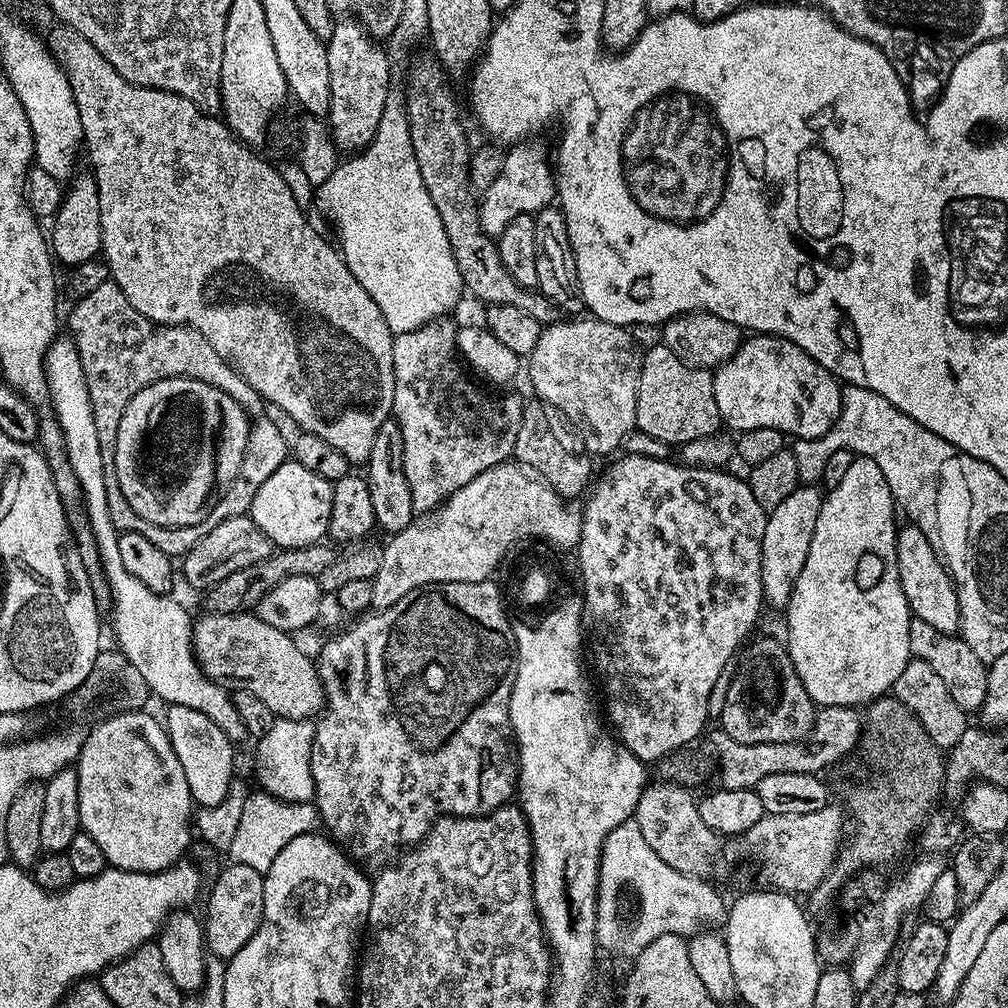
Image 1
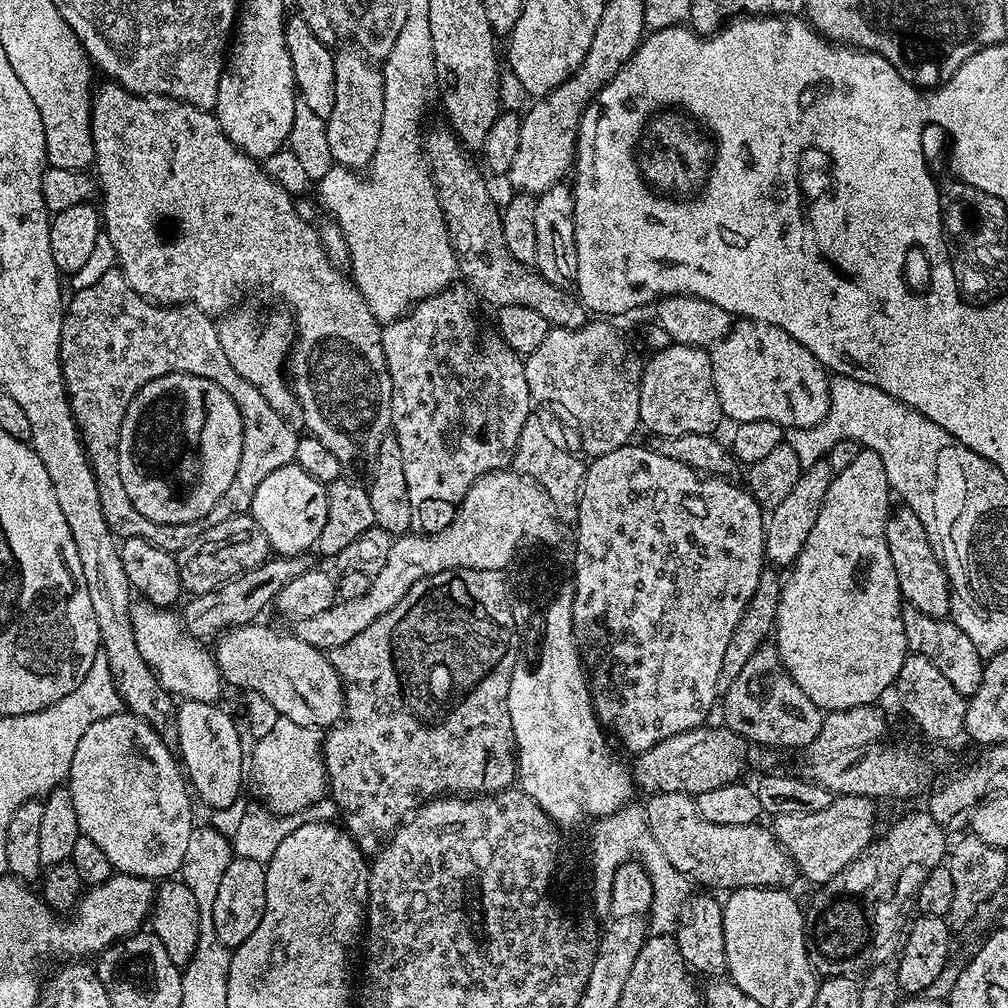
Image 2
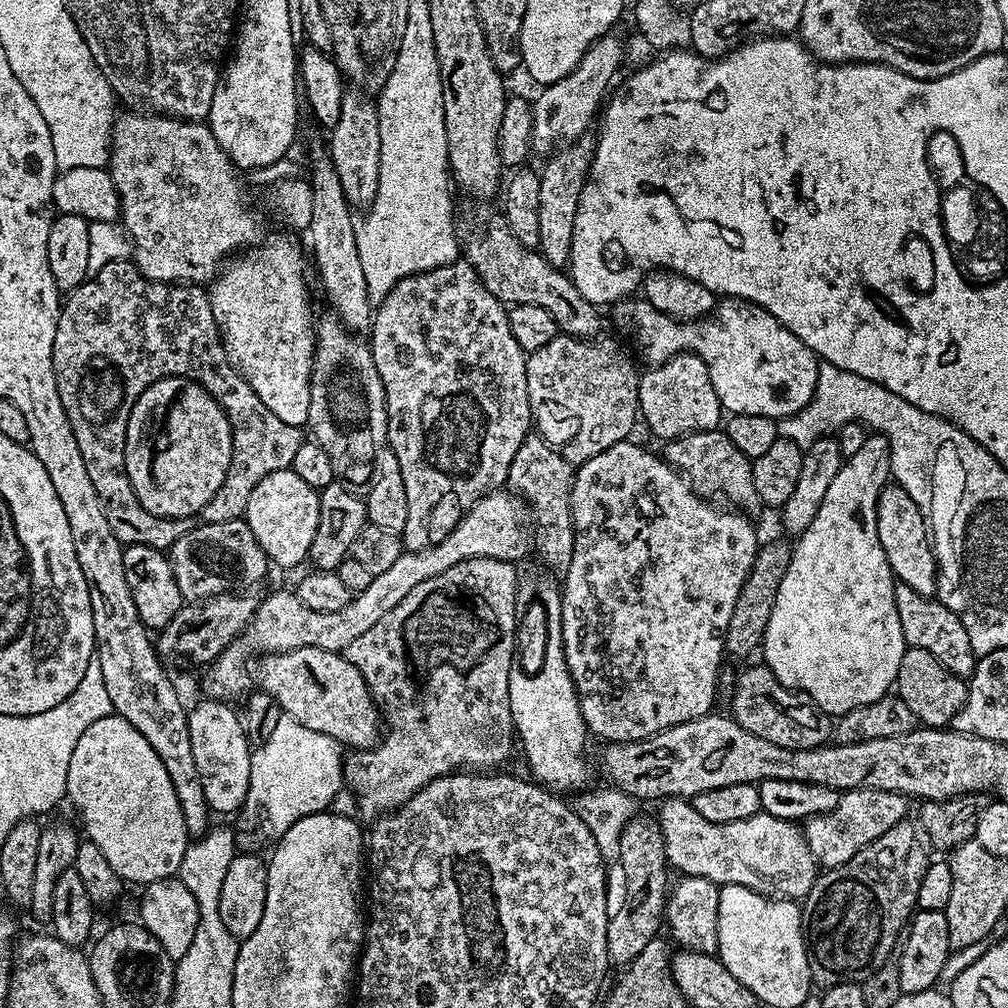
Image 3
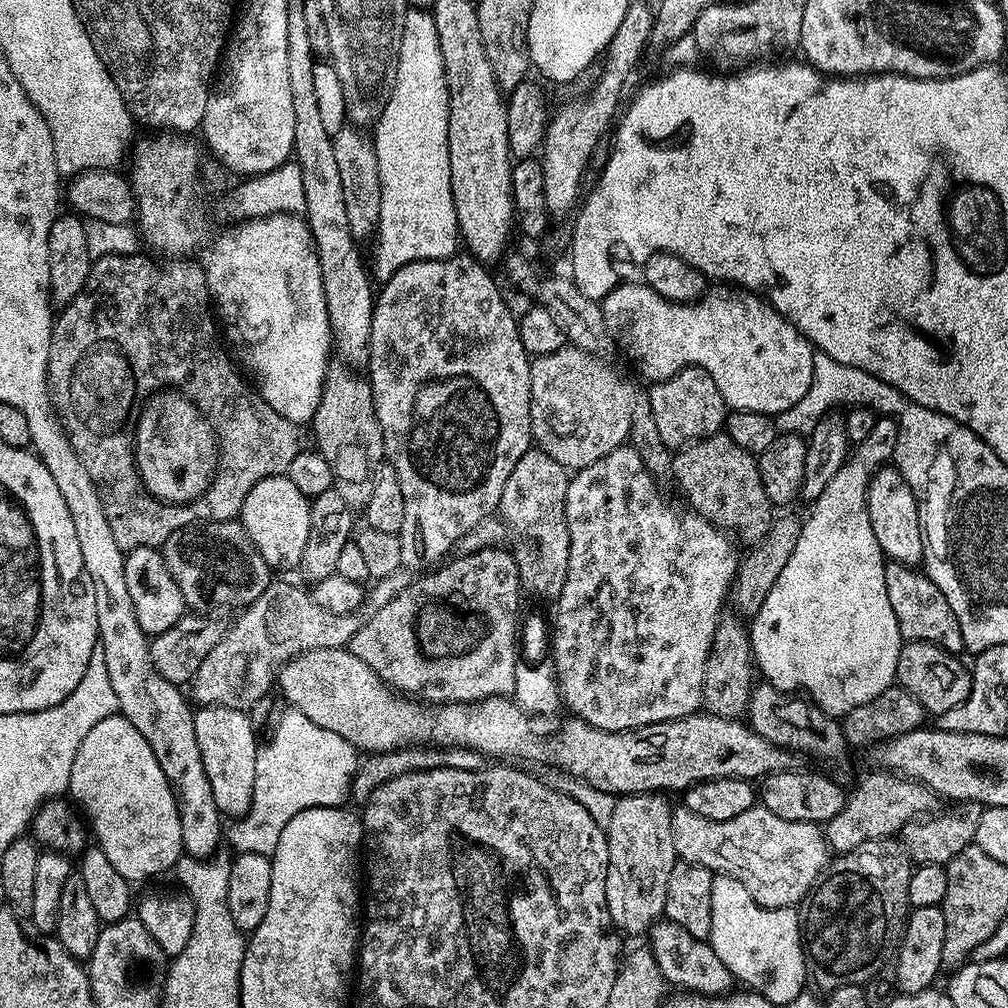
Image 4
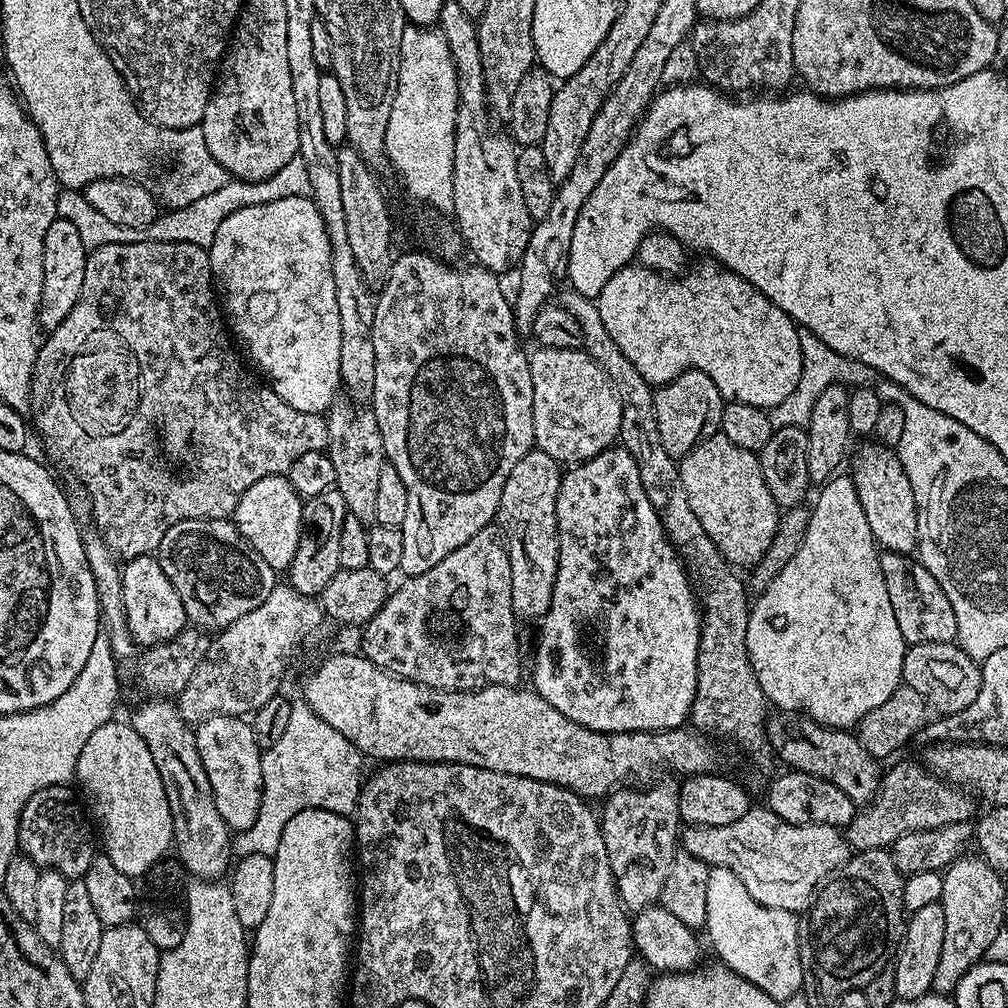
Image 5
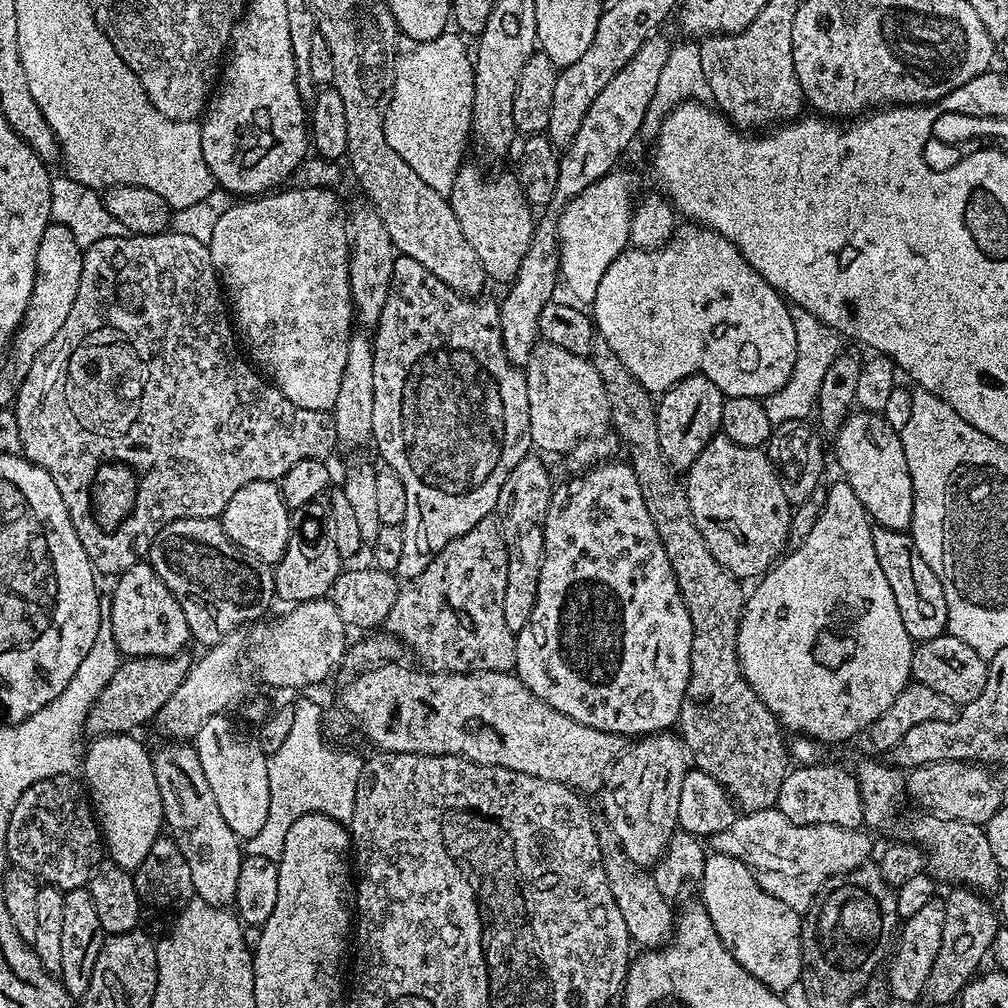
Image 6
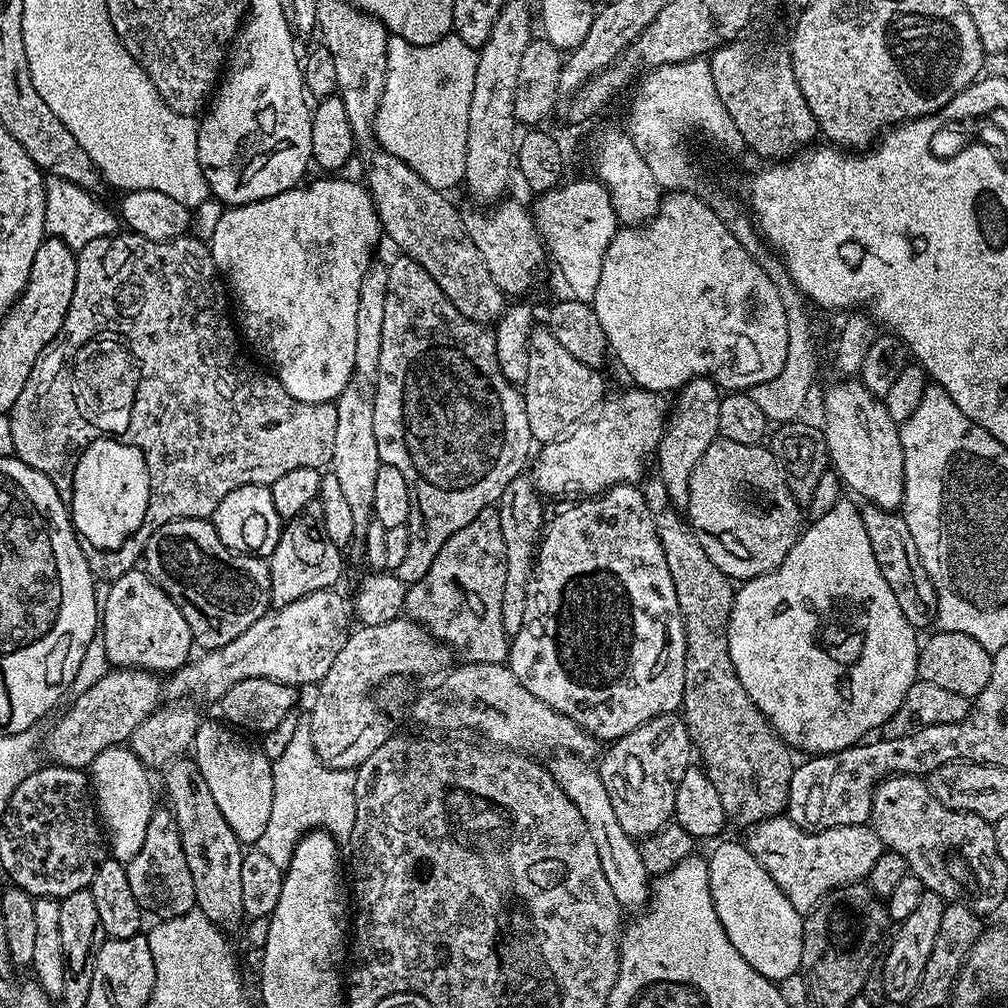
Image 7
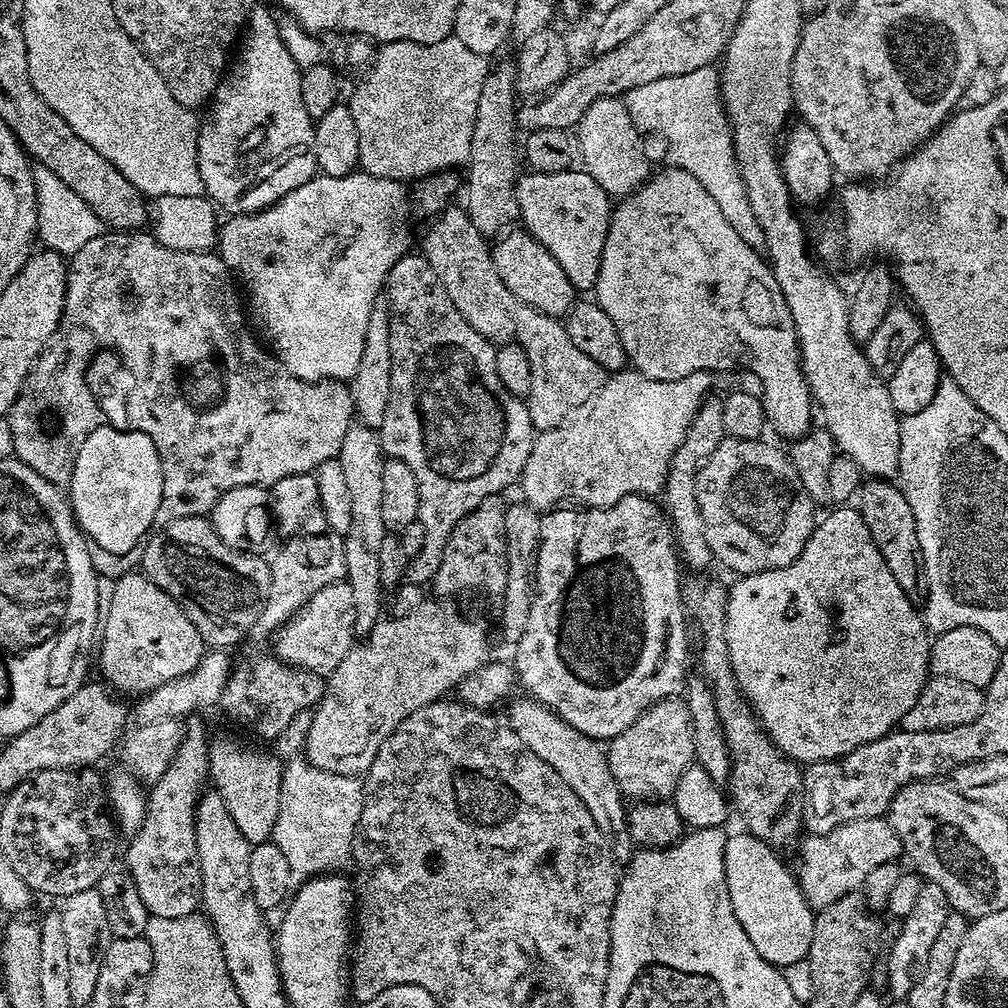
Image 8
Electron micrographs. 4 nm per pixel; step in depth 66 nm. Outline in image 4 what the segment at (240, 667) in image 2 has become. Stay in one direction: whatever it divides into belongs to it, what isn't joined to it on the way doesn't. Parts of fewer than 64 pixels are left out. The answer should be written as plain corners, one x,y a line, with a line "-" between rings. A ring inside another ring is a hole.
347,648
310,650
288,661
278,672
278,692
310,722
322,730
334,730
334,734
346,738
364,754
437,744
440,748
469,748
480,756
524,756
536,744
529,713
511,699
489,698
439,706
413,702
381,682

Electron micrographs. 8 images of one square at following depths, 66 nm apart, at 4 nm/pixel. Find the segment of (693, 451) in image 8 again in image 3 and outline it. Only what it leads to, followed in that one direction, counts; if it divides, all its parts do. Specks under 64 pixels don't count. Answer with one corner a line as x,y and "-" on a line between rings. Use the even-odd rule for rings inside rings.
682,352
670,358
665,364
658,364
647,369
640,378
639,415
648,423
648,428
656,436
661,436
661,441
675,440
678,436
691,436
694,432
711,432
719,429
722,424
722,409
718,394
714,394
714,382
710,382
710,370
702,358
693,352

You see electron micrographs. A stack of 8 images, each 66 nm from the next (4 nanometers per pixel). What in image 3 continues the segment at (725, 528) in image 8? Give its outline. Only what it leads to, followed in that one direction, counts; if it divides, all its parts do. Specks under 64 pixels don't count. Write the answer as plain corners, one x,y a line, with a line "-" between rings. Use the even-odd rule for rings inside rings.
727,431
694,432
691,436
678,436
675,440
667,441
663,447
663,459
684,477
700,496
712,498
715,492
721,492
732,503
729,505
748,514
761,507
758,490
754,488
752,461
746,454
742,454
742,450
738,450
738,446
734,446
734,442
730,442

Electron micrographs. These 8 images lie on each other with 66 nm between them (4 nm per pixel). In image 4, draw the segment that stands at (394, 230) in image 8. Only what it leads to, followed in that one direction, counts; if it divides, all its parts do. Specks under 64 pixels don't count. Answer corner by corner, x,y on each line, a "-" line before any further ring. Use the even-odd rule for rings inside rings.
288,212
241,219
233,224
233,228
226,229
217,238
212,253
206,259
204,273
215,315
222,325
223,335
232,339
238,360
240,355
239,363
256,371
256,376
260,379
258,391
262,399
280,416
290,418
295,424
307,425
318,410
330,363
328,355
333,355
334,352
326,290
312,230
303,215

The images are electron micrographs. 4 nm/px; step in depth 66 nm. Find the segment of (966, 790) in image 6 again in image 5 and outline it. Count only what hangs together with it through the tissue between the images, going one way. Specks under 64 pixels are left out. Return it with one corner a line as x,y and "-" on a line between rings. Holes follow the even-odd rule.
904,760
883,773
875,798
863,805
846,826
846,839
856,850
888,848
907,832
971,821
977,815
975,803
977,801
965,789
928,771
923,763

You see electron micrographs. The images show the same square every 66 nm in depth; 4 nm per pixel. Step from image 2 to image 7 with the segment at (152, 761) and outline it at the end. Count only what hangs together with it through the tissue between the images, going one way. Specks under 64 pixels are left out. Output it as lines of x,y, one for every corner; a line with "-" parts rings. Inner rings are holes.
117,746
102,750
90,765
90,788
94,793
94,803
106,833
106,844
111,859
127,862
138,854
142,841
146,838
146,826
154,811
152,804
152,784
148,781
149,769
144,767
131,747

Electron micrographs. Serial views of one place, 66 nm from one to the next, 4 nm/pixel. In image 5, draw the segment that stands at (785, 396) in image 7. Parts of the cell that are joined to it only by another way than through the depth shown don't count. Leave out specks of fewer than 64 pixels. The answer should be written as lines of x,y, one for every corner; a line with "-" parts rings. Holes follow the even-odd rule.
804,330
800,333
800,345
802,346
802,378
798,378
798,386
778,402
778,406
767,409
770,418
770,426
773,430
794,426
795,428
804,428
810,418
810,410
814,410
814,402
818,402
818,396
826,386
831,384
843,384
845,386
868,386
873,383
873,369
864,365
861,360
851,360
848,356
838,354
826,346
813,334
813,332

